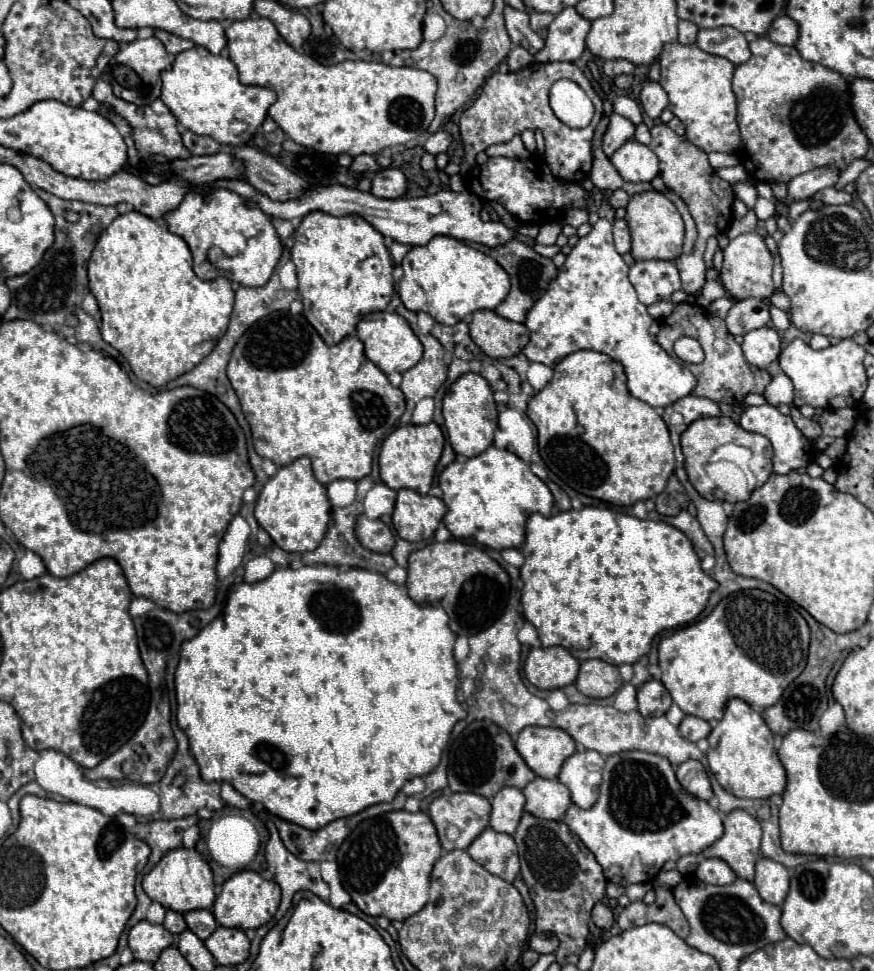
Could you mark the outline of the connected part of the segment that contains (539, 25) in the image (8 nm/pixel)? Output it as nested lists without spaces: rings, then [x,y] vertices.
[[[531,11],[531,27],[533,31],[543,31],[549,27],[549,23],[553,21],[553,15],[551,13],[537,13],[537,11]]]

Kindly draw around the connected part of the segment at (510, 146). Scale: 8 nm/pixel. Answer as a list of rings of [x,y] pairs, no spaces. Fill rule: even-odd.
[[[515,135],[509,143],[499,143],[499,145],[487,147],[485,153],[487,153],[489,157],[499,157],[499,155],[503,155],[503,157],[513,157],[513,159],[529,159],[529,155],[531,155],[531,153],[525,149],[525,145],[523,145],[523,141],[521,141],[519,135]]]

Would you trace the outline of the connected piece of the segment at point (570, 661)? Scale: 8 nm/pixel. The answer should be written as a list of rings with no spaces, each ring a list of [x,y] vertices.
[[[563,647],[531,649],[525,661],[525,677],[539,689],[561,689],[575,683],[579,661]]]

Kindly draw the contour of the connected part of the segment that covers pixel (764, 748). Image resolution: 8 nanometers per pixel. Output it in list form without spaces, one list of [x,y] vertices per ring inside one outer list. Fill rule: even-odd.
[[[731,699],[725,707],[723,719],[717,721],[707,739],[709,769],[713,771],[713,775],[725,791],[743,799],[767,799],[771,795],[781,795],[785,791],[787,775],[775,751],[773,733],[763,721],[761,713],[753,711],[749,703],[741,699]]]

